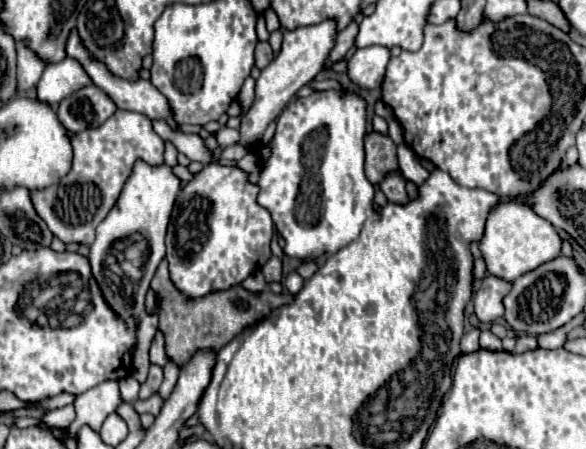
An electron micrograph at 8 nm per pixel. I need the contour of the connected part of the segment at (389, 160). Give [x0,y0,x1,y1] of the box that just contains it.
[364,132,398,184]

